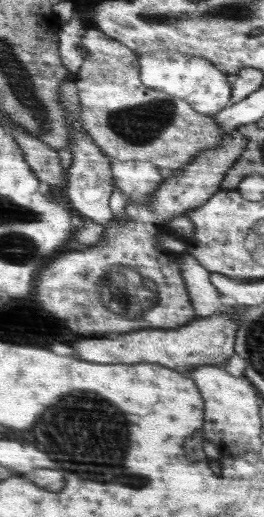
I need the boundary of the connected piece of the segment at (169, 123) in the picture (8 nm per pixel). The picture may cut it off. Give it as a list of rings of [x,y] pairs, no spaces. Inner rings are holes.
[[[89,27],[82,35],[81,45],[87,49],[87,56],[72,79],[81,100],[81,124],[104,154],[118,161],[149,161],[158,167],[160,178],[164,181],[178,174],[182,167],[188,166],[200,152],[214,150],[221,143],[225,132],[218,127],[213,117],[194,111],[185,99],[146,87],[141,79],[137,53],[125,44],[112,39],[97,27]]]

